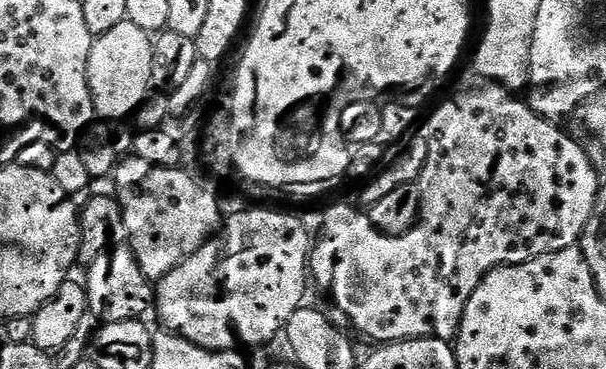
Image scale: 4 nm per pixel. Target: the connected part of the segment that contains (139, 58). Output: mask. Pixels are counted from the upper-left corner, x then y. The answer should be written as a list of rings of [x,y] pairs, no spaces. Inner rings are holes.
[[[128,21],[115,25],[115,29],[94,38],[91,53],[87,57],[87,81],[94,112],[102,120],[125,121],[136,116],[141,102],[151,94],[153,40],[154,36],[150,32],[139,29],[139,25],[131,25]]]

